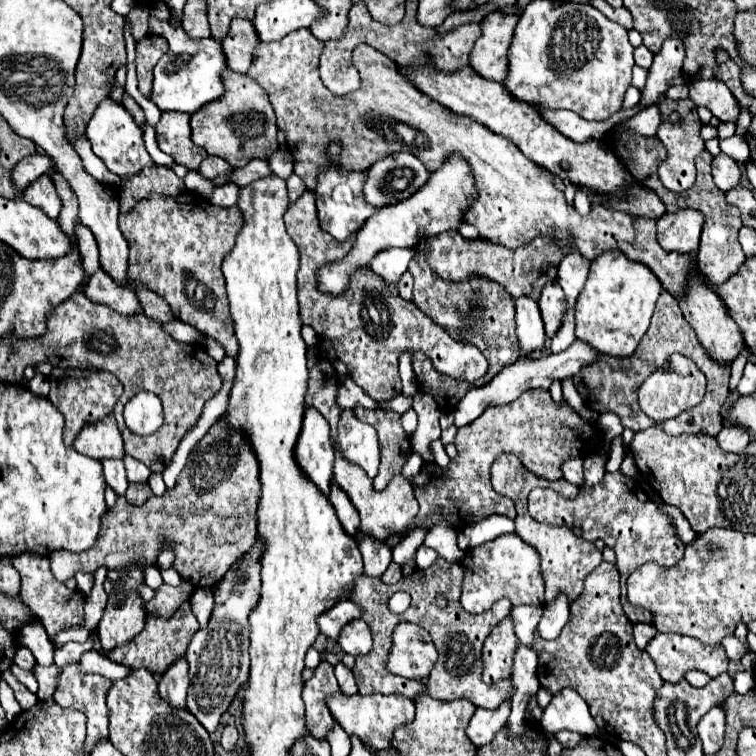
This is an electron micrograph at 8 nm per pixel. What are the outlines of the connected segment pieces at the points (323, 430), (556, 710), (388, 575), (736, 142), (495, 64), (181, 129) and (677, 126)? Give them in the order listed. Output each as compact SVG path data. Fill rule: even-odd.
M306 409L302 419L302 431L294 447L298 467L306 471L306 477L324 493L330 491L334 449L328 437L328 423L316 409Z
M564 687L562 691L558 691L558 695L552 695L552 701L544 709L540 725L552 735L562 729L580 731L580 735L586 737L599 736L602 733L594 723L584 699L570 687Z
M390 563L390 567L386 569L386 573L380 577L384 583L398 583L400 579L402 579L402 569L400 569L400 565L396 565L396 563Z
M734 135L734 137L728 137L728 139L718 137L718 145L720 145L720 151L724 155L728 155L736 163L744 163L744 161L750 159L748 143L746 143L746 139L742 135Z
M490 13L482 21L482 37L470 53L470 67L484 79L502 83L508 71L508 49L514 37L518 15Z
M162 113L156 125L156 143L178 165L188 167L190 171L198 171L200 163L208 157L202 147L192 143L190 115L186 113Z
M662 99L658 103L660 107L660 113L664 117L664 123L658 127L658 133L656 137L662 141L662 145L666 147L668 151L668 157L664 163L660 163L658 167L658 175L660 175L660 181L666 189L674 191L674 193L680 193L680 191L686 191L694 185L694 179L696 179L696 167L694 167L694 157L704 151L704 141L700 139L700 117L696 113L696 105L692 99L680 99L680 101L672 101L672 99ZM670 113L678 113L680 115L680 121L678 123L670 123L666 121L670 117Z

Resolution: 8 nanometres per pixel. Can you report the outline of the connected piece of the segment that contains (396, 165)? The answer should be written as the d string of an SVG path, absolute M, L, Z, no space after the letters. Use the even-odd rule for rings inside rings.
M394 153L366 169L368 179L364 185L366 201L380 209L414 195L426 181L428 171L422 161L412 153Z

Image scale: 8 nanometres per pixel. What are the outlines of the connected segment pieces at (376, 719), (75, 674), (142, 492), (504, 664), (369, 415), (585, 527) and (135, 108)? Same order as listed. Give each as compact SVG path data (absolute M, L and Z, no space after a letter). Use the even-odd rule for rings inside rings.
M334 693L326 697L326 705L334 721L352 737L356 735L364 745L372 747L374 751L382 751L390 747L392 733L396 727L410 723L414 719L414 701L400 697L400 695L344 695Z
M70 663L62 669L58 687L54 691L54 701L60 707L70 707L76 711L82 711L86 715L86 753L92 751L92 747L100 739L108 739L108 709L106 709L106 691L112 687L112 681L102 675L82 675L78 671L78 663Z
M130 483L124 497L126 497L128 503L132 503L132 505L142 505L150 495L152 495L152 493L150 493L150 487L148 487L148 485L134 485L134 483Z
M512 617L498 623L484 643L484 683L494 683L510 677L510 667L514 661L514 647L518 647L518 637L514 633Z
M354 407L354 415L376 429L380 439L380 471L374 477L374 489L382 491L394 475L398 475L410 457L410 437L400 425L400 415L394 411L368 411Z
M606 473L604 479L594 487L582 487L576 499L560 497L556 491L550 489L532 489L528 495L528 511L530 515L540 523L556 526L565 524L570 529L576 527L582 529L582 539L596 541L602 539L608 547L616 553L616 567L620 571L620 585L622 585L622 607L626 617L632 623L650 623L652 613L634 607L626 597L626 579L632 571L636 571L640 565L648 561L656 561L662 567L670 567L678 563L684 555L684 543L678 539L678 533L674 531L672 519L662 513L654 501L640 489L640 485L632 479L616 473Z
M128 93L124 95L122 105L132 113L132 117L136 119L136 123L138 123L138 125L142 125L142 121L144 121L144 111L142 111L142 107L140 107L140 105L138 105L138 103L128 95Z

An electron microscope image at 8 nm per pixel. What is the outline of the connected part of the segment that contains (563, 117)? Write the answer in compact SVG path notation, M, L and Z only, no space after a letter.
M637 104L631 109L620 110L612 115L606 121L598 123L598 121L586 121L582 119L580 115L576 115L574 111L544 111L542 117L552 125L556 127L562 135L566 135L568 139L576 141L576 143L586 143L590 139L594 141L600 141L604 137L604 133L607 133L617 125L618 123L627 120L640 111L640 104Z

